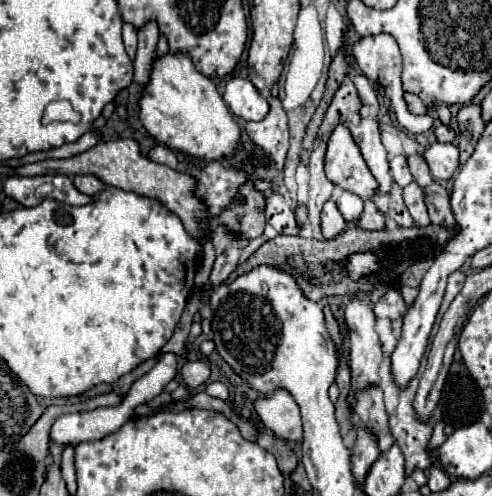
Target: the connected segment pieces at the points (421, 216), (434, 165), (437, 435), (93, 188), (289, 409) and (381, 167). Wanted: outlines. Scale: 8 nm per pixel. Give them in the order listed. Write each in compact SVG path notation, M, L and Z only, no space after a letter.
M410 183L404 187L404 203L410 211L410 215L414 217L414 223L424 227L424 225L430 225L430 219L428 219L428 211L426 211L426 205L424 205L424 191L420 185L416 183Z
M452 143L430 145L430 149L424 153L424 159L428 161L432 177L438 181L448 181L460 167L458 147Z
M440 421L434 426L428 449L437 449L445 442L447 438L444 433L445 425L444 421Z
M78 175L78 177L74 177L74 185L76 185L76 189L80 189L86 195L96 195L96 193L104 191L104 183L100 179L96 179L94 175Z
M278 389L274 395L264 395L254 403L262 423L274 431L276 437L286 441L300 441L302 439L302 419L300 419L300 407L296 405L294 397Z
M356 75L354 85L358 89L360 101L362 101L360 123L350 123L348 129L352 131L352 137L356 139L372 175L380 183L378 195L386 195L386 193L390 193L392 177L390 177L390 167L388 167L388 159L386 159L386 149L380 141L380 129L378 129L378 119L376 119L380 105L378 105L376 93L374 93L370 81L364 75Z

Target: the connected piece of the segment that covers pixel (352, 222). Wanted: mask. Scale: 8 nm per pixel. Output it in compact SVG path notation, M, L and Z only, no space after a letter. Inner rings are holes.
M342 191L338 201L338 211L342 213L344 221L346 221L346 227L356 227L356 221L360 219L362 215L362 209L364 209L364 203L360 197L356 197L354 193L348 193L348 191Z

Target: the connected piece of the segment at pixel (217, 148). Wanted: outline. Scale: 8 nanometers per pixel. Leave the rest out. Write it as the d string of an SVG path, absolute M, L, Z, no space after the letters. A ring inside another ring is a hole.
M168 53L154 61L150 83L144 85L140 105L140 121L146 131L170 149L182 151L202 161L218 161L232 157L240 149L240 125L222 101L216 85L196 73L190 57Z

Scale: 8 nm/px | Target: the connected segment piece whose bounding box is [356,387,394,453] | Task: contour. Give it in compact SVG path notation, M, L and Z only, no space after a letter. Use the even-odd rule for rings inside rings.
M368 387L356 395L356 415L362 427L366 427L372 435L376 435L378 449L384 453L394 445L394 437L388 427L388 413L384 409L382 389Z

